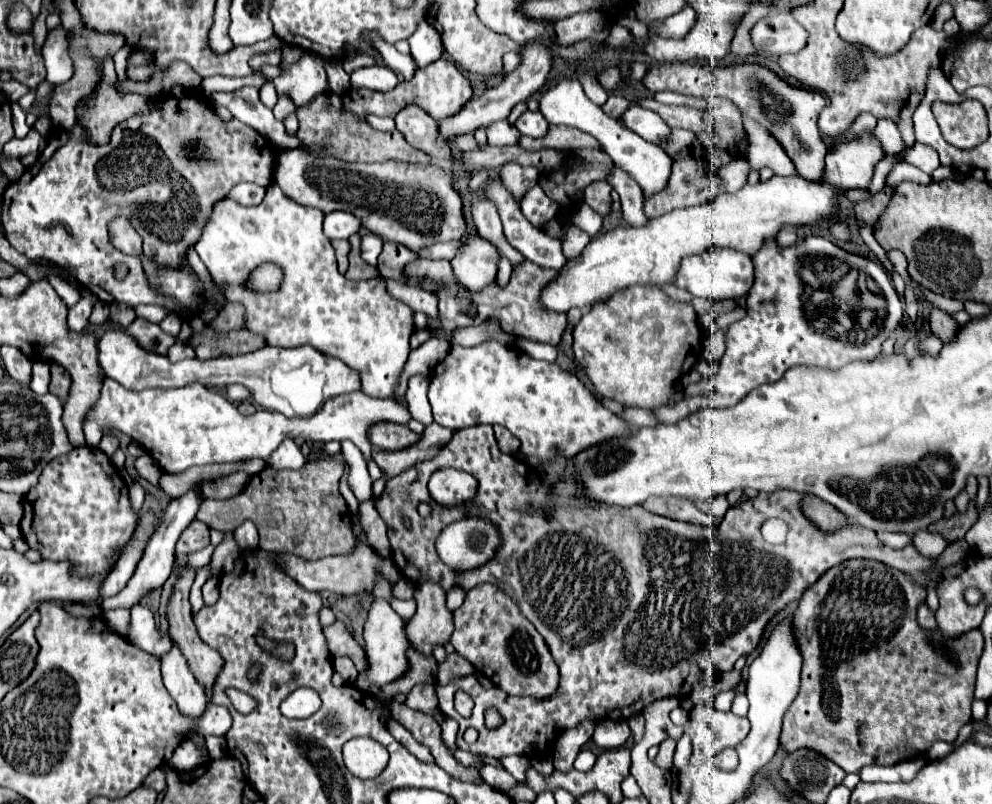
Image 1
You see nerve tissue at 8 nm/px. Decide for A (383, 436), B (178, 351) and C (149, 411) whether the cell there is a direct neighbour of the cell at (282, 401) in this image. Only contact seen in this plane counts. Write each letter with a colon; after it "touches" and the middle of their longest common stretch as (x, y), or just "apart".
A: apart
B: touches (179, 360)
C: touches (161, 387)

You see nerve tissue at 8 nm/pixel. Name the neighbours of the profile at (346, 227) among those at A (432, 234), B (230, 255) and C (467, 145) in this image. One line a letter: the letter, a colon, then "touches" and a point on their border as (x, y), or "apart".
A: touches (349, 213)
B: touches (322, 229)
C: apart

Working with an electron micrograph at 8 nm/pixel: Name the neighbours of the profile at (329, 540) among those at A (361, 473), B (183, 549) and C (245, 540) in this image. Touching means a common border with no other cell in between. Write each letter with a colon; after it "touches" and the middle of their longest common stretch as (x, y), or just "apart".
A: touches (344, 457)
B: touches (203, 522)
C: touches (255, 527)

